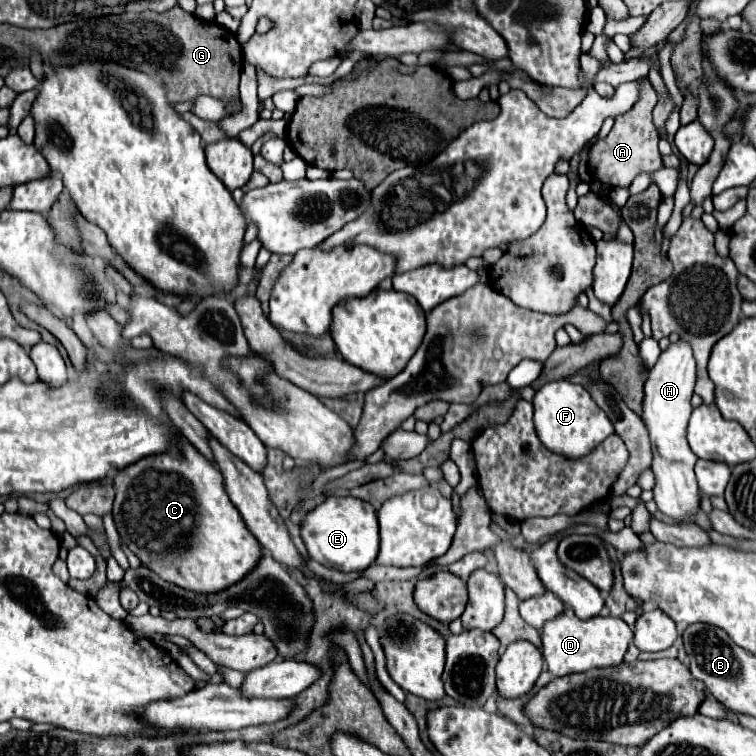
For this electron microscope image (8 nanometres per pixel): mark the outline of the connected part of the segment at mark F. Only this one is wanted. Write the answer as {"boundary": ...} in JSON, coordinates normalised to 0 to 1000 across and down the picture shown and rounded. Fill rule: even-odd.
{"boundary":[[[749,501],[728,504],[717,515],[712,515],[704,528],[704,536],[709,573],[728,597],[735,597],[735,602],[770,607],[804,575],[812,573],[812,562],[807,560],[802,546],[786,533],[780,520],[770,509],[759,509]]]}

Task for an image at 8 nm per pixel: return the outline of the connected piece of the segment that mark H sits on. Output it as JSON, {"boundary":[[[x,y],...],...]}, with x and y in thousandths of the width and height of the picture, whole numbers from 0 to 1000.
{"boundary":[[[897,448],[876,464],[868,483],[857,491],[857,504],[852,509],[852,546],[849,554],[860,570],[860,583],[865,594],[862,623],[868,628],[865,663],[870,673],[892,687],[894,692],[918,692],[918,681],[926,673],[926,647],[918,631],[921,602],[910,591],[907,565],[915,546],[915,520],[921,509],[921,475],[915,470],[913,454]]]}

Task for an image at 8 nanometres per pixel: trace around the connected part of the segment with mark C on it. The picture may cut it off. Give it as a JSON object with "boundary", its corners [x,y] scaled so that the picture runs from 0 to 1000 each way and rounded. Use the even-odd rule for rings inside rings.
{"boundary":[[[243,581],[241,599],[225,594],[217,602],[190,604],[151,631],[151,692],[164,721],[188,742],[190,750],[206,755],[209,763],[246,782],[283,787],[323,766],[347,739],[347,721],[323,694],[320,681],[299,655],[294,626],[262,602]]]}

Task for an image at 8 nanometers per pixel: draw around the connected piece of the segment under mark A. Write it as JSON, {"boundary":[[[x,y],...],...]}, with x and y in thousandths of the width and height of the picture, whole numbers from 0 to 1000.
{"boundary":[[[847,104],[849,110],[849,128],[847,134],[823,155],[812,160],[810,173],[802,184],[783,192],[778,205],[778,221],[780,234],[794,237],[796,242],[807,247],[831,247],[841,231],[847,229],[862,229],[870,221],[876,221],[876,210],[870,202],[870,171],[862,163],[862,144],[868,139],[868,123],[857,104]]]}

